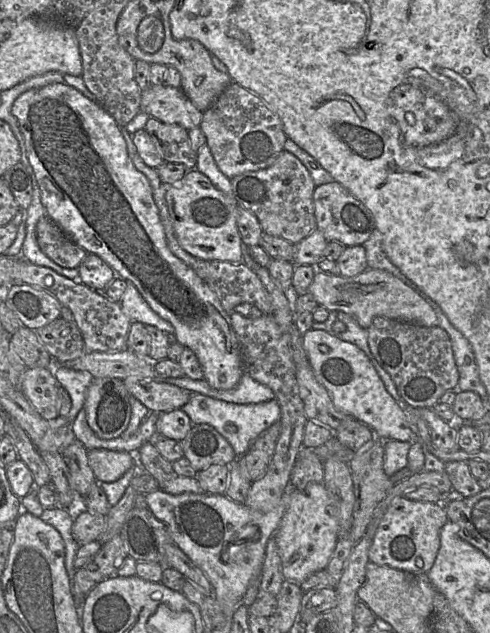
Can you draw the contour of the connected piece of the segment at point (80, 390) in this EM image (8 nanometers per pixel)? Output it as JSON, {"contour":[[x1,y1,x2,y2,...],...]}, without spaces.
{"contour":[[54,363,53,374,59,384,67,391,71,398,72,406,65,420,56,423,69,423,70,425,84,407,87,390,94,377,87,371,77,371]]}

